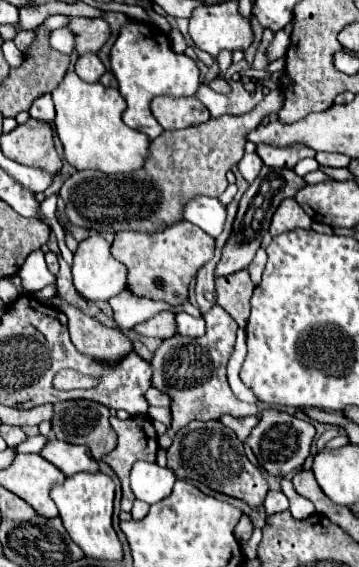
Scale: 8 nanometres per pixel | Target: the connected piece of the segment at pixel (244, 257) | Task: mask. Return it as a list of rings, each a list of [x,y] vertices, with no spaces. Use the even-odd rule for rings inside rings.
[[[266,165],[260,169],[260,175],[254,179],[254,183],[246,189],[246,193],[240,199],[240,207],[238,207],[232,235],[230,235],[228,243],[224,245],[224,253],[222,253],[220,263],[216,265],[216,277],[236,273],[236,271],[246,269],[250,265],[250,261],[254,259],[254,253],[260,247],[262,235],[268,231],[274,211],[278,209],[278,205],[284,199],[294,197],[296,191],[300,191],[300,187],[306,187],[306,181],[302,177],[298,177],[292,169],[272,169]]]

